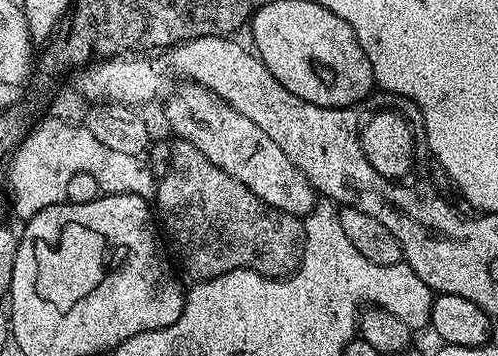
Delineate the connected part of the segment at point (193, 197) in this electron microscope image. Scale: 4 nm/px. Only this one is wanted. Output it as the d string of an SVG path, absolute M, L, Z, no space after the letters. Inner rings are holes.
M174 141L173 155L163 177L158 181L155 191L155 210L180 269L190 269L189 274L193 280L223 276L232 270L254 270L264 278L287 278L299 268L305 251L304 221L278 210L275 205L239 184L236 173L211 164L211 160L207 160L207 156L199 152L199 148L195 148L190 142Z

